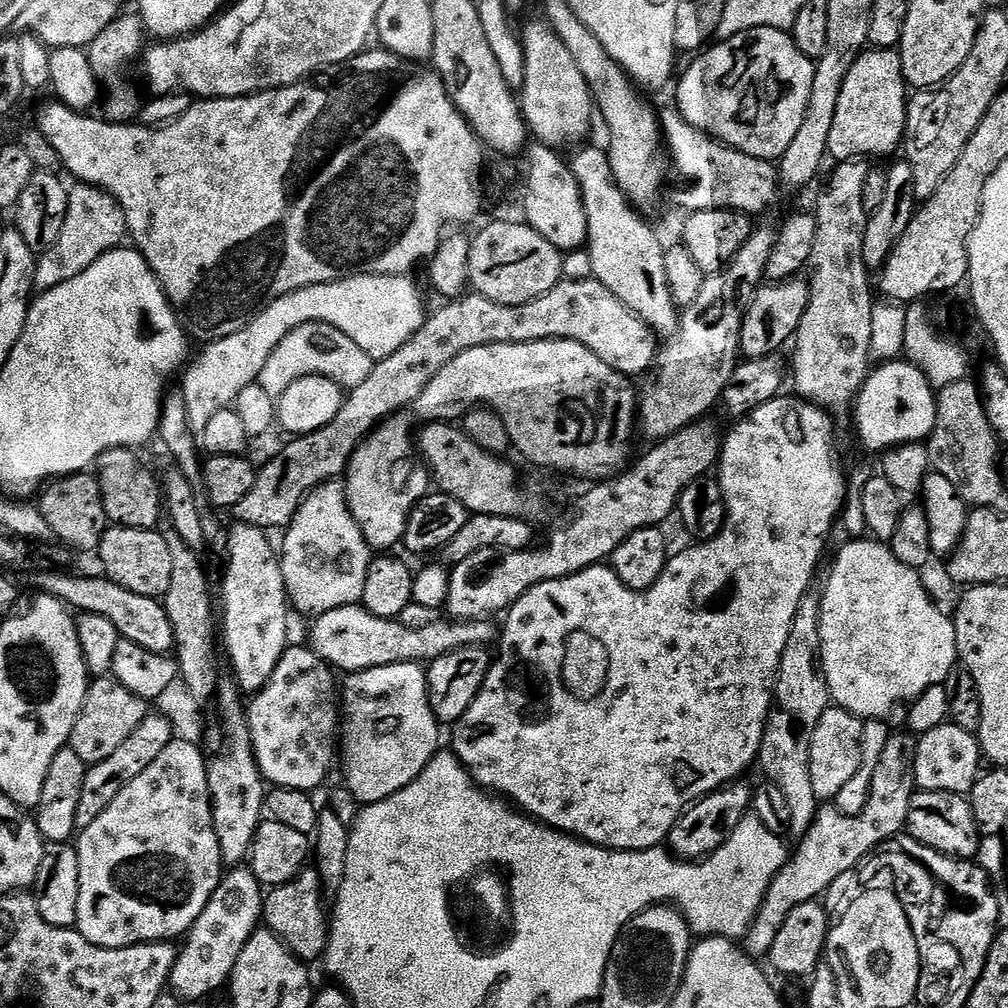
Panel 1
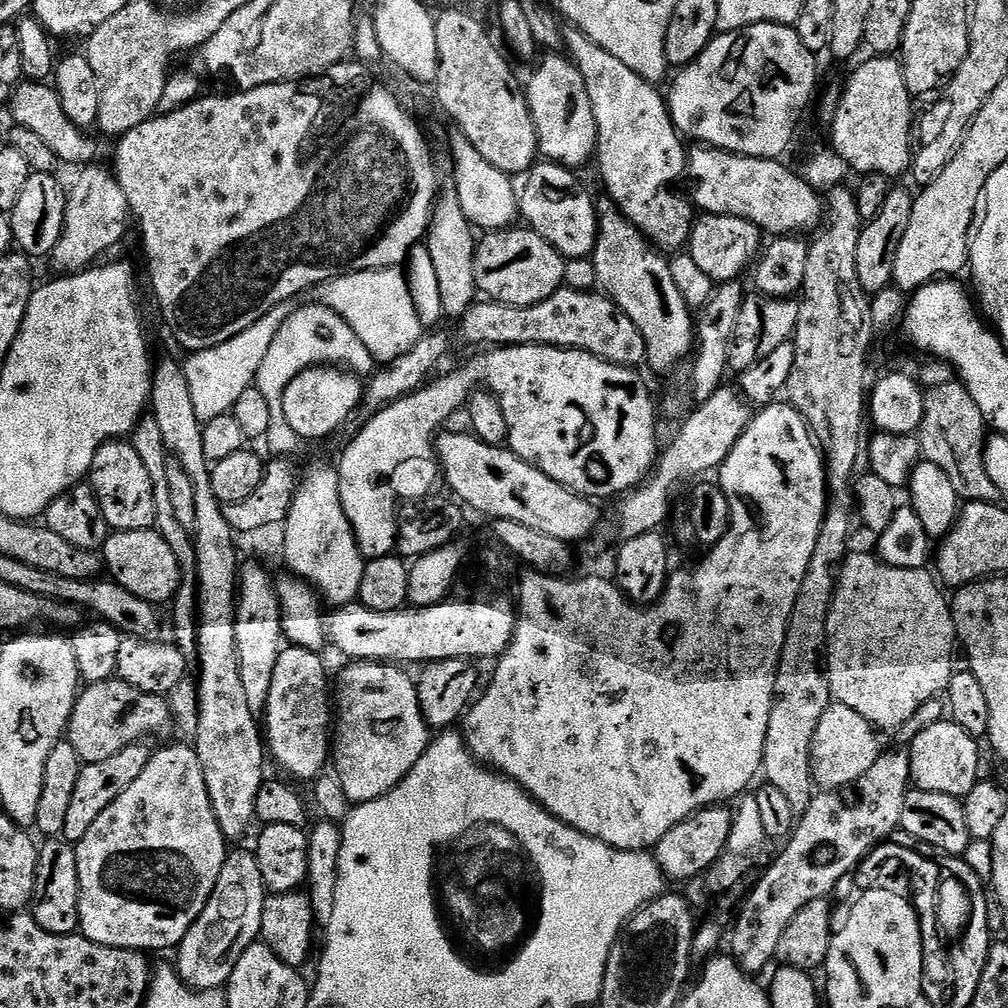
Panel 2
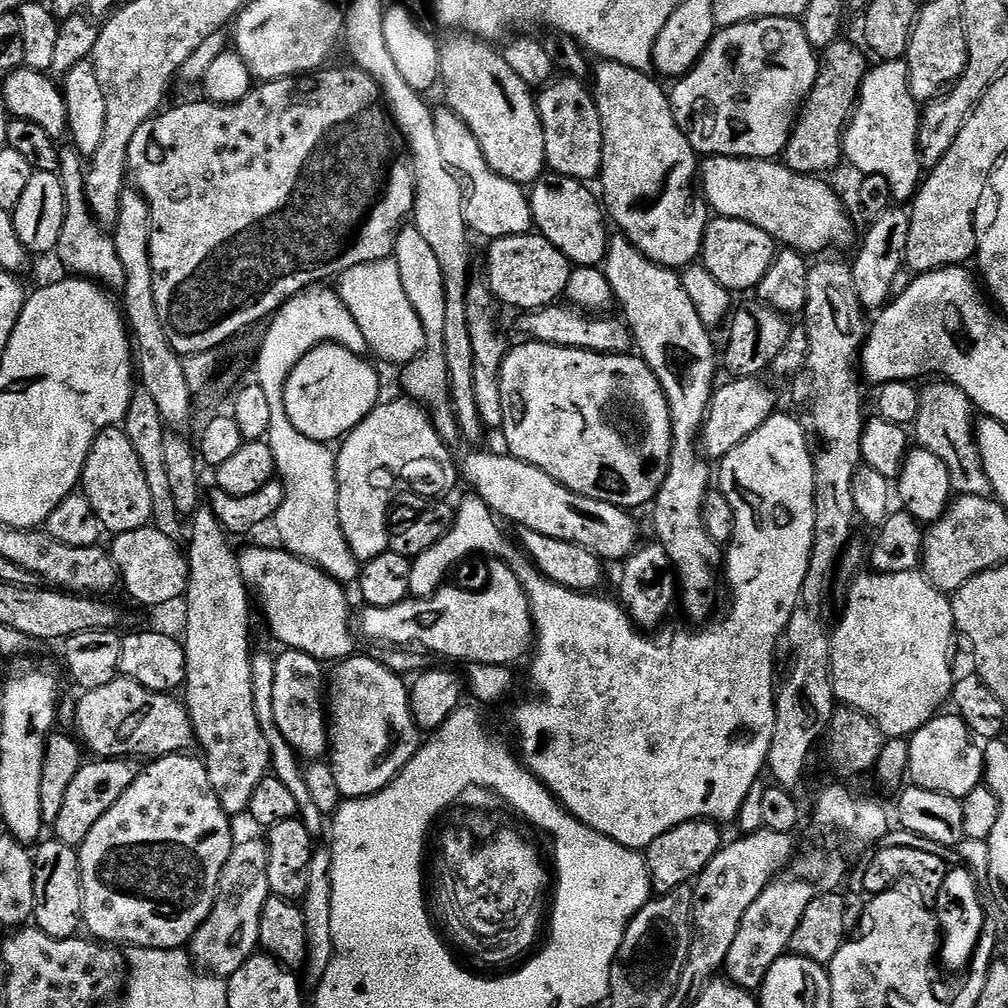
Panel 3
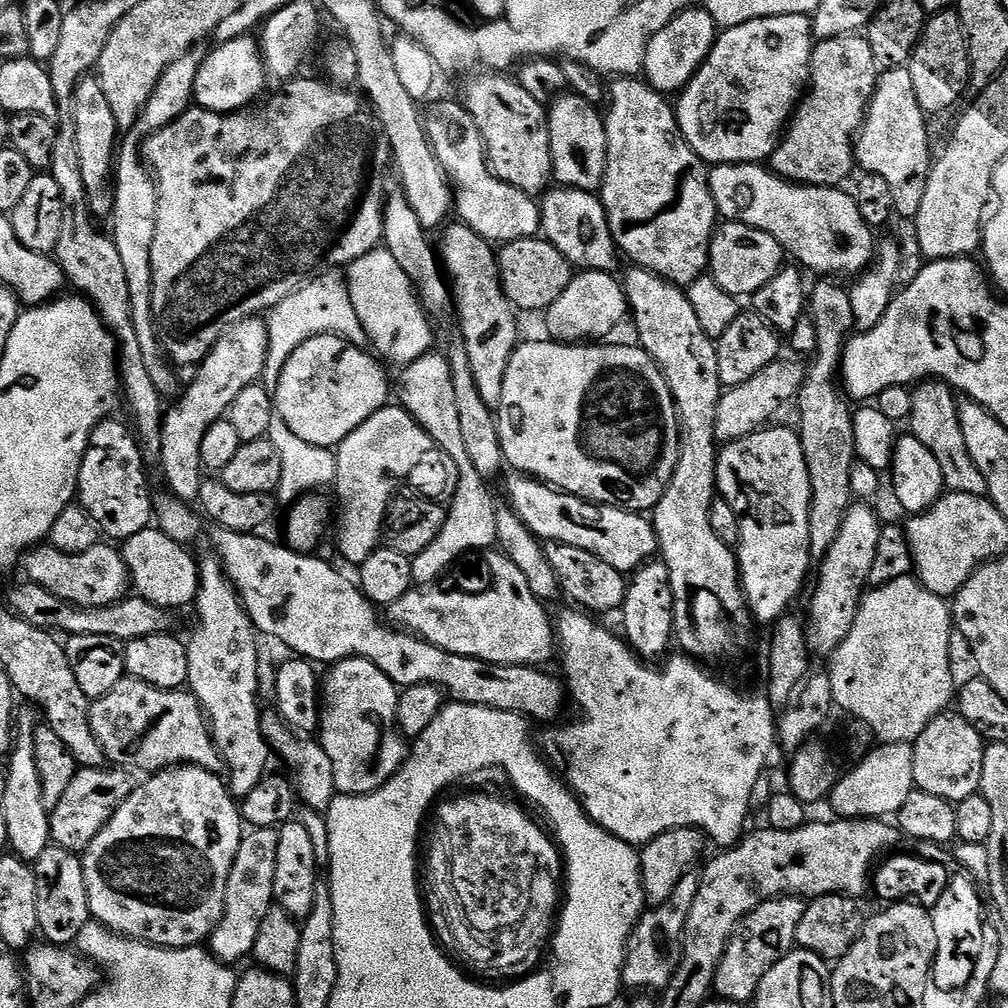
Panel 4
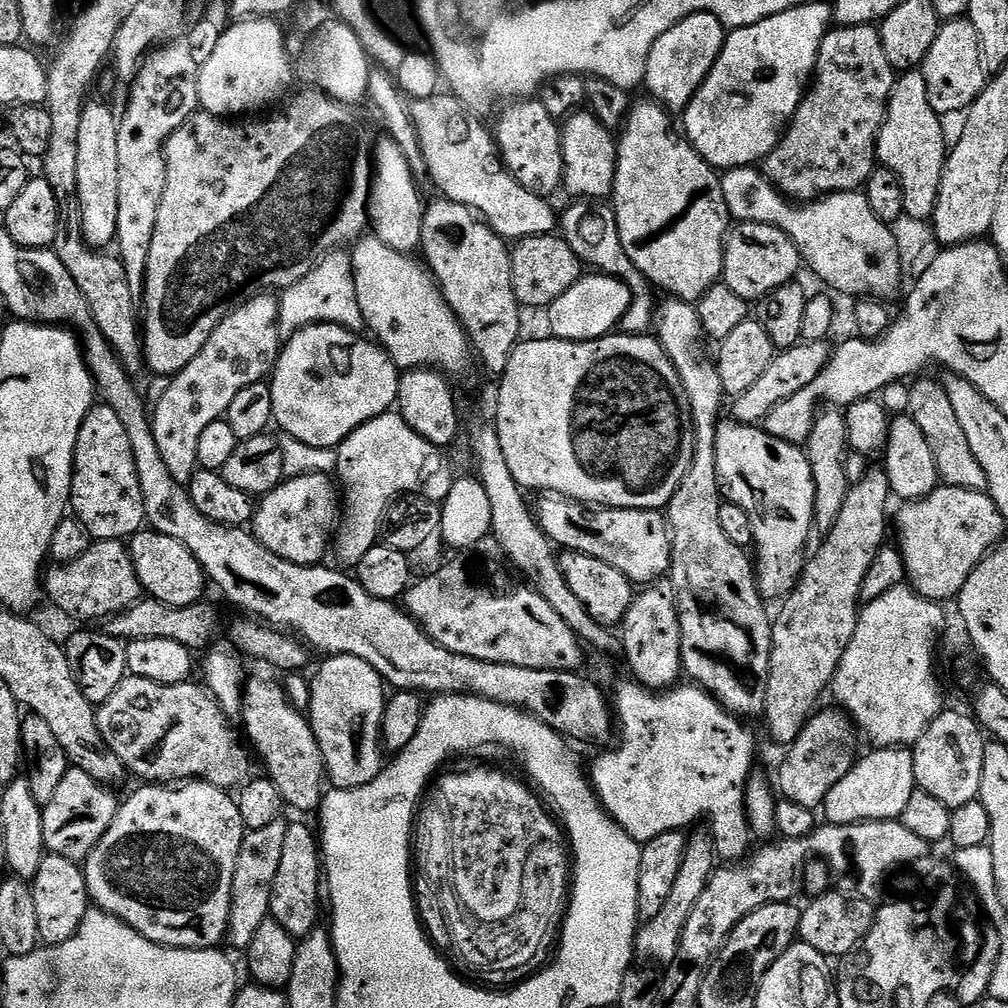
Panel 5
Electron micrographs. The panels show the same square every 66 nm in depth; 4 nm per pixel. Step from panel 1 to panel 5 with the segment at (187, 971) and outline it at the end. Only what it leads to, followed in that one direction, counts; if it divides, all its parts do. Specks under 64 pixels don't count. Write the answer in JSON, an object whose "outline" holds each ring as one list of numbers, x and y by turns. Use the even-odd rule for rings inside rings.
{"outline":[[281,818,262,826,259,830,247,831,244,835,238,866,235,868,227,935,229,942,231,941,240,950,248,948,255,931,271,915,270,895,273,893,274,878,277,877,282,862,283,843,286,842,288,825,289,823]]}

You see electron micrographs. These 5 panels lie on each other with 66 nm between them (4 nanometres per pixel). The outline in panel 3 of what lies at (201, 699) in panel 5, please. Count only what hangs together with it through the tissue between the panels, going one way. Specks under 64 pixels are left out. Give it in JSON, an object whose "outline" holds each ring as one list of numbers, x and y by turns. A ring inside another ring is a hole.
{"outline":[[117,678,106,686,87,689,83,695,76,704,74,724,80,727,79,739,89,753,93,752,93,757,159,758,174,756,193,747,192,720,187,707,175,695,151,692,127,678]]}

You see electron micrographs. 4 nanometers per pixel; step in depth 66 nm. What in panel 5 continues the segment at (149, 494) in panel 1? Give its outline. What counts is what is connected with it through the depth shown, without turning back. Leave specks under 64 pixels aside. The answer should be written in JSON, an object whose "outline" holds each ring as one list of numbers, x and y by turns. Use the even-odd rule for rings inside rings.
{"outline":[[97,403,88,411,82,422,82,430,78,430,78,442,72,467,72,499,70,512,75,519,86,526,88,536,93,541,122,540,127,541,145,527,144,499,142,486,138,486,138,470,134,466,134,450,130,450,130,434,126,434,126,426,118,414,106,403]]}

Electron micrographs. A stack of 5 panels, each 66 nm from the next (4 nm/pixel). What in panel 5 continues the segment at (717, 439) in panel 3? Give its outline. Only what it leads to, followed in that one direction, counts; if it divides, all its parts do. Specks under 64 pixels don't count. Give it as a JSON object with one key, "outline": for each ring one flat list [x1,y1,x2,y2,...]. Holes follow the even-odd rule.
{"outline":[[803,341,791,348,777,351,774,362,770,362,770,367,762,373,762,378,758,378,758,382,754,382,754,386,750,386,750,390,746,390,746,394,737,396,731,401,731,419,735,420,737,424,753,426,767,421,774,406,778,406,786,398,794,398,794,394,798,390,805,389,810,382,814,382,817,374,828,364,832,353,831,347,828,348,828,346,825,341]]}

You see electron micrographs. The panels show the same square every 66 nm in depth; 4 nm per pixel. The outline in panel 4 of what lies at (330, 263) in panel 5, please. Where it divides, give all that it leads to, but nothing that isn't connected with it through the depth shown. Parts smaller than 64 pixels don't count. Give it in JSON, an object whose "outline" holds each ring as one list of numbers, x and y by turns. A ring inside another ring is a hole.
{"outline":[[328,270,317,274,291,292,282,302,275,304,267,313,268,337,270,346,266,354,266,366,262,383,265,388,274,390,278,386,280,371,286,366,290,354,315,336,341,336,349,340,354,346,367,349,370,341,366,330,362,330,362,322,358,322,358,313,354,310,354,302,350,302,350,290,347,279,339,271]]}

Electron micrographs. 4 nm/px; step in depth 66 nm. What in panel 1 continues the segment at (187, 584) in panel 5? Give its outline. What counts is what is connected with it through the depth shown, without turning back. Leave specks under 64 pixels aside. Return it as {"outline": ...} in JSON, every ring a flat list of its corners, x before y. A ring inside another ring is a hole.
{"outline":[[109,526,98,549,103,575,109,580,134,590,134,594,146,594,163,598,170,590,170,578,174,578,174,562,170,559,169,547,163,531,150,528,122,528]]}

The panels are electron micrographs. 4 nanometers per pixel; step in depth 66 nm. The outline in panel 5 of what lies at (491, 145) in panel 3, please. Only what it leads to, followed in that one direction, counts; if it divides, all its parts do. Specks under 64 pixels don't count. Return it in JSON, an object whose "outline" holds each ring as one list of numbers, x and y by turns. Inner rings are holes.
{"outline":[[520,98,504,107,508,108,501,110,494,127,495,145,503,169,534,195,551,197,551,192,561,187,564,178,561,125,536,98]]}

